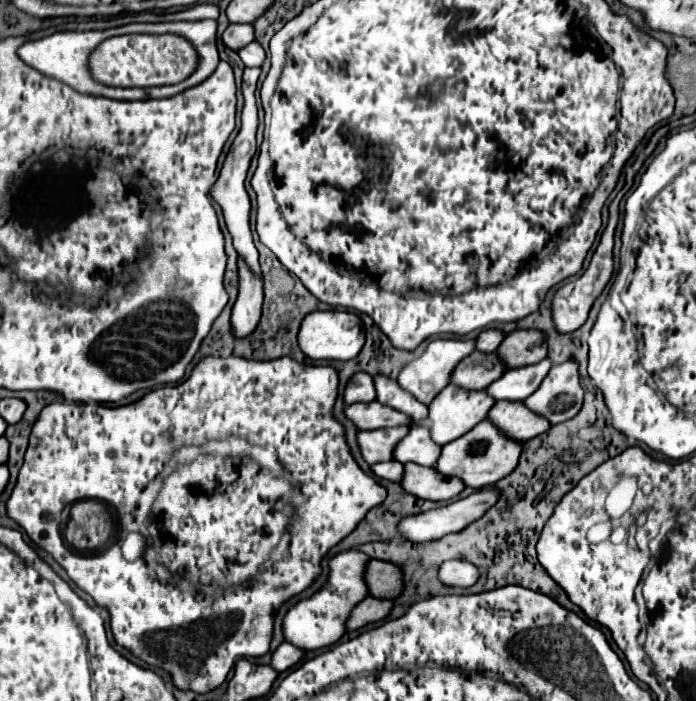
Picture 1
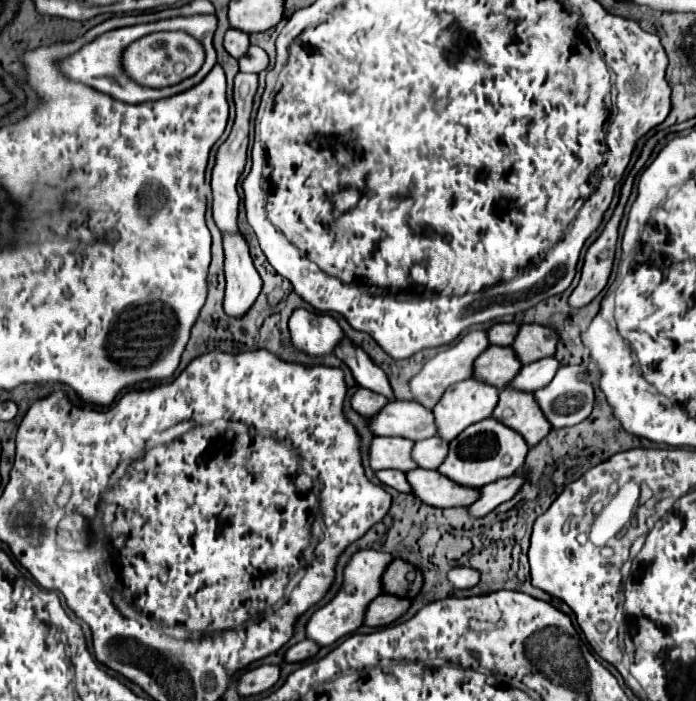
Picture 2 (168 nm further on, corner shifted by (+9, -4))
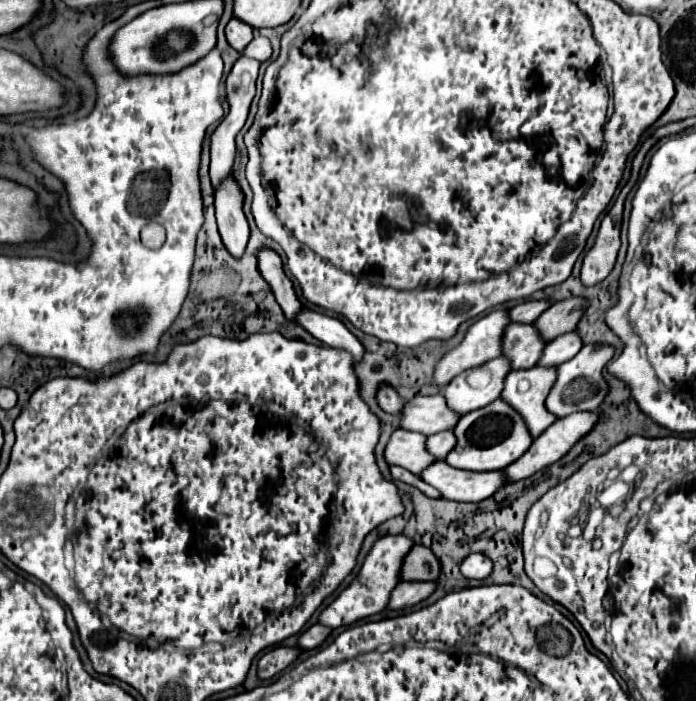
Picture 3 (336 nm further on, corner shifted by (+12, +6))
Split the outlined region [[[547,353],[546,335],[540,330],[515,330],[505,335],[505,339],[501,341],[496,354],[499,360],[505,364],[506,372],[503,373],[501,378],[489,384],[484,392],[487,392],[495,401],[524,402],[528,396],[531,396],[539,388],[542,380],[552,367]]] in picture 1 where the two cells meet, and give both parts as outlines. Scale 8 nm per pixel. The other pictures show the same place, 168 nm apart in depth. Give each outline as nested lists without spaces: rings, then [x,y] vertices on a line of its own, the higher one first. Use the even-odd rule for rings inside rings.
[[[515,330],[505,335],[496,354],[508,368],[537,364],[547,357],[546,335],[540,330]]]
[[[545,357],[537,364],[508,368],[503,376],[489,384],[484,392],[487,392],[495,401],[524,402],[539,388],[551,367],[551,360]]]

